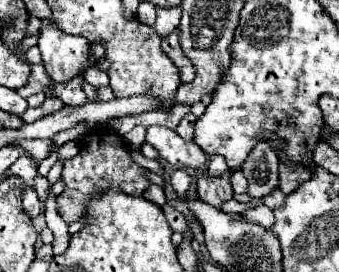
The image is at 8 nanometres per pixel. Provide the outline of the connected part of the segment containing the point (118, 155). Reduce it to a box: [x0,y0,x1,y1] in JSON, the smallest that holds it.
[58,127,148,223]

